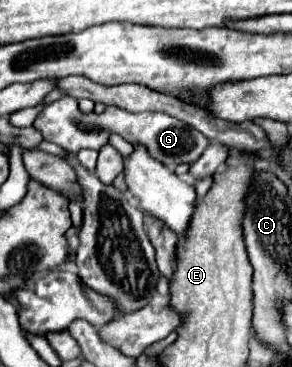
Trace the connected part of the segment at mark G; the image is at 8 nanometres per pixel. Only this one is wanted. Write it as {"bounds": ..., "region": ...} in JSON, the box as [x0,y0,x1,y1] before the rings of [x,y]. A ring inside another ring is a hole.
{"bounds":[34,97,208,165],"region":[[[64,97],[60,101],[54,101],[46,105],[46,109],[38,115],[34,121],[34,127],[44,135],[46,141],[52,141],[60,147],[64,147],[70,153],[78,153],[80,149],[102,149],[108,143],[108,137],[112,133],[118,133],[132,145],[144,145],[156,161],[164,165],[174,165],[174,163],[194,163],[202,151],[208,145],[208,139],[196,131],[194,127],[186,125],[184,121],[166,115],[166,113],[130,113],[120,107],[106,107],[104,113],[82,113],[78,107],[78,101],[74,97]]]}

